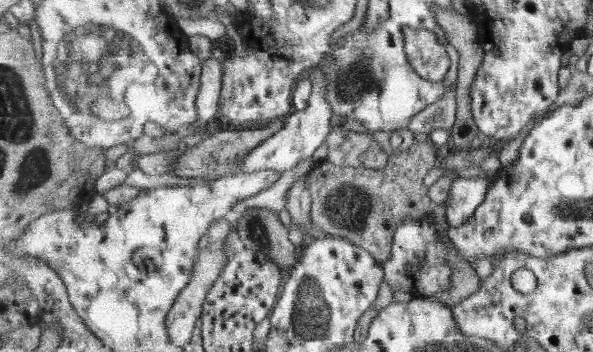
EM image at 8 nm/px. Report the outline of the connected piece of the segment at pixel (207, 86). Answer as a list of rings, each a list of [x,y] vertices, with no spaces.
[[[210,57],[203,62],[201,91],[197,98],[199,118],[196,125],[211,123],[215,115],[221,110],[219,100],[222,87],[222,65],[216,57]]]

